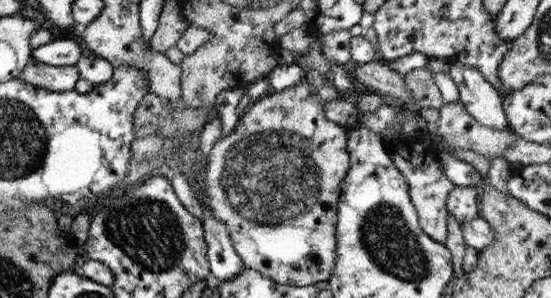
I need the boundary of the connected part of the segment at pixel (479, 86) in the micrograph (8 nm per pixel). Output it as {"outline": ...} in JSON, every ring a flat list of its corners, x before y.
{"outline":[[451,62,451,69,447,72,451,80,458,88,458,101,462,103,466,113,469,113,480,125,490,129,506,129,506,116,502,111,501,97,496,89,484,80,478,69,462,64,462,62]]}

